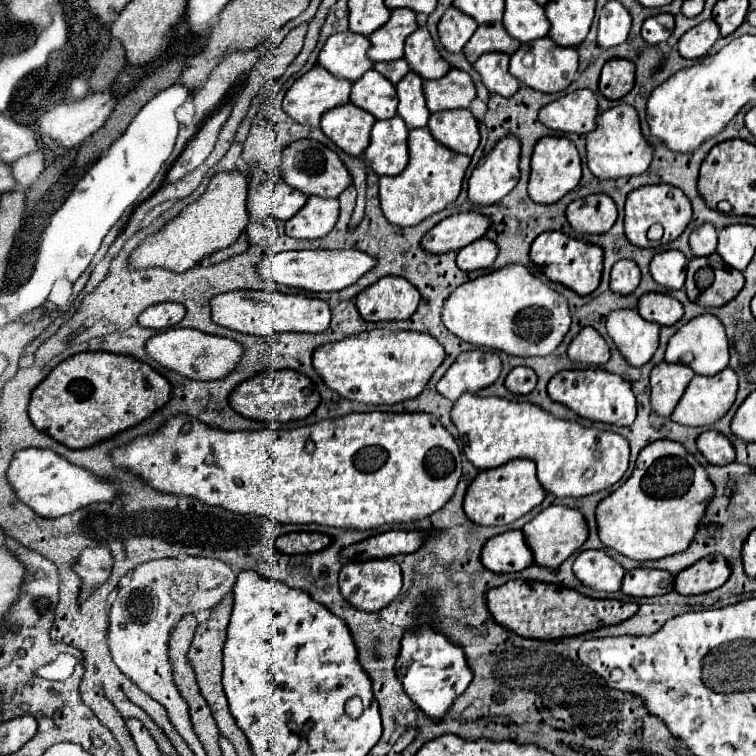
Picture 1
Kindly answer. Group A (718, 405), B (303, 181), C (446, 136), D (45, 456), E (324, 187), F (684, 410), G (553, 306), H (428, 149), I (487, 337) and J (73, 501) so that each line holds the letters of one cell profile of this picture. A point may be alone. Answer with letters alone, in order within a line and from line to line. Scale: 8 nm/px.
A F
B E
C
D J
G I
H

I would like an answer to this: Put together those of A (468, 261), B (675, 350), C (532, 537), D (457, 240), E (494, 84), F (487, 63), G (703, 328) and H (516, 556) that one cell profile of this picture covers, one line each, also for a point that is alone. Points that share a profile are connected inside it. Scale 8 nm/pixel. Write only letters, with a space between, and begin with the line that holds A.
A
B G
C
D
E F
H

